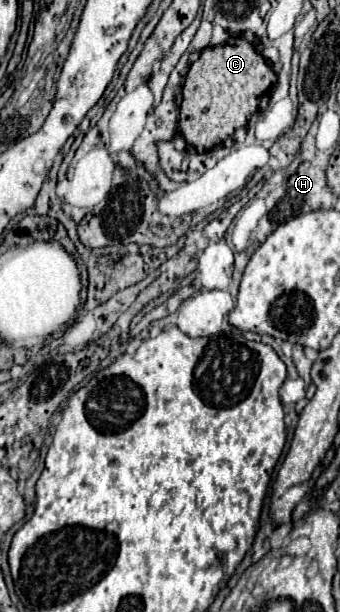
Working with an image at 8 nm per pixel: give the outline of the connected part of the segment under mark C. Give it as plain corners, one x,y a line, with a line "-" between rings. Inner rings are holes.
233,38
221,46
213,46
213,48
205,48
201,52
201,56
189,66
189,72
185,76
185,84
183,84
183,102
181,102
181,110
179,110
179,130
181,136
185,138
185,142
195,148
197,152
205,152
211,150
213,146
221,144
225,138
233,136
233,132
237,128
247,126
249,118
257,112
261,96
277,82
277,76
273,72
273,68
267,64
267,60
257,54
257,50
243,38

